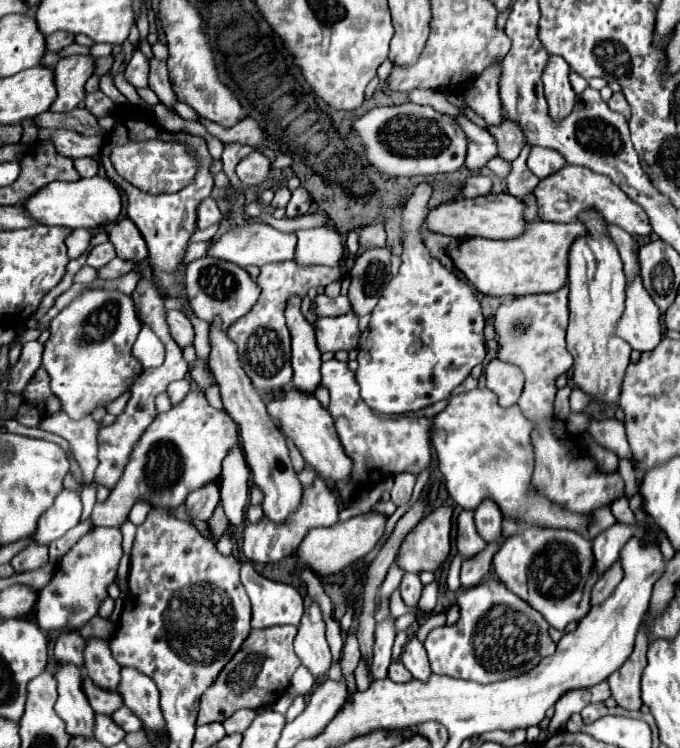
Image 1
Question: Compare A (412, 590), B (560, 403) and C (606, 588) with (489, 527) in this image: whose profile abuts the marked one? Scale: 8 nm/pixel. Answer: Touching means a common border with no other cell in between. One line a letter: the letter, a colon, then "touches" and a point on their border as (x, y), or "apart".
A: apart
B: apart
C: apart

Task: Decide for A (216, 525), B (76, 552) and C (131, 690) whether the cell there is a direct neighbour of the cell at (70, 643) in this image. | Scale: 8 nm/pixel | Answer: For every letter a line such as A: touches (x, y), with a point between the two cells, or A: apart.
A: apart
B: touches (69, 630)
C: apart

